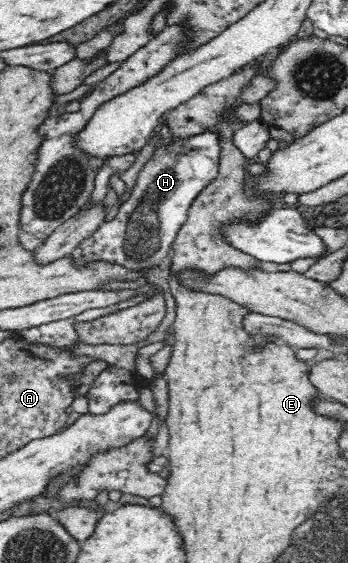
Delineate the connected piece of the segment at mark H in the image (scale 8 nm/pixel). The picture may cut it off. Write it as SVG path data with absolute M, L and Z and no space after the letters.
M204 131L187 139L176 139L167 147L157 148L138 172L131 197L120 205L116 218L100 225L84 243L72 250L70 258L79 268L84 268L90 262L105 262L143 274L136 282L110 280L98 289L119 291L144 288L148 284L146 274L154 266L160 266L164 260L171 258L175 237L186 223L195 199L216 178L220 160L220 140L216 131Z

